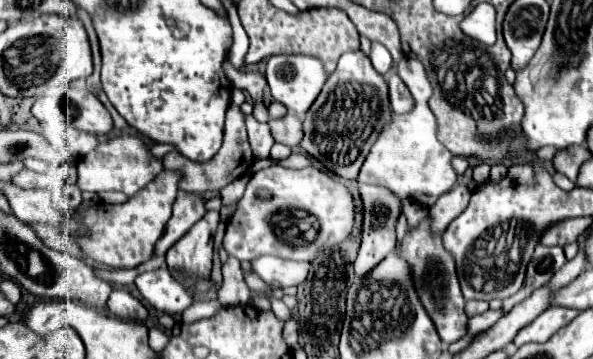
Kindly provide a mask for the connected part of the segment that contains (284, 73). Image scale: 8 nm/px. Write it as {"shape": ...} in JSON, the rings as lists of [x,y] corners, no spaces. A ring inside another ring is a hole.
{"shape":[[[274,55],[266,63],[266,81],[270,85],[274,101],[282,103],[288,111],[292,111],[296,117],[304,117],[308,107],[316,101],[318,93],[322,91],[322,85],[326,83],[328,73],[320,59],[308,57],[308,55]]]}

